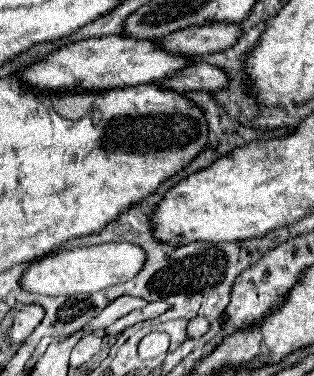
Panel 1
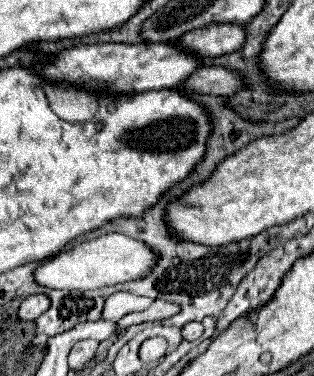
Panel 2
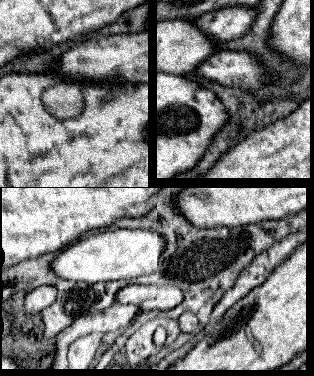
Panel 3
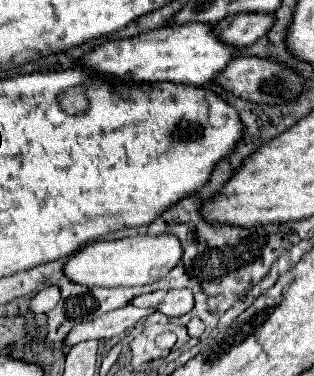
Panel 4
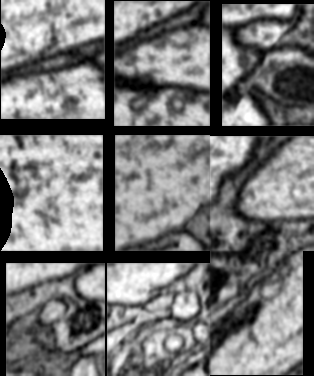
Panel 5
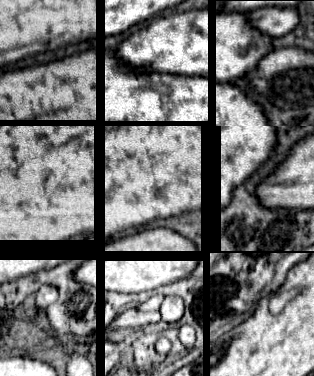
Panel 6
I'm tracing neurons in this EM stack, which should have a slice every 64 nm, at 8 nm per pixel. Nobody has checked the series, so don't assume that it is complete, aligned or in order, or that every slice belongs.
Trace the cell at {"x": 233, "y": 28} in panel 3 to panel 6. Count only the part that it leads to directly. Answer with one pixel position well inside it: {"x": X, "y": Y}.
{"x": 276, "y": 22}

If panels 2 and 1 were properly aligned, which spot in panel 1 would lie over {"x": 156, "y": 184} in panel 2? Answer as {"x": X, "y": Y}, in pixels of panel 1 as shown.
{"x": 159, "y": 181}

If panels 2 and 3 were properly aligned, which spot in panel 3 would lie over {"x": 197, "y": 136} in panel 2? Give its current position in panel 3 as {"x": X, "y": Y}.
{"x": 195, "y": 124}

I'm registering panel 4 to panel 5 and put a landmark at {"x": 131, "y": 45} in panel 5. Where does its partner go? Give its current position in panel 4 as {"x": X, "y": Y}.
{"x": 126, "y": 38}

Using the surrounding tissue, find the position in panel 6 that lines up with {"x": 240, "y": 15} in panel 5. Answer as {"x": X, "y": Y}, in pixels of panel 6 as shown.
{"x": 237, "y": 5}

